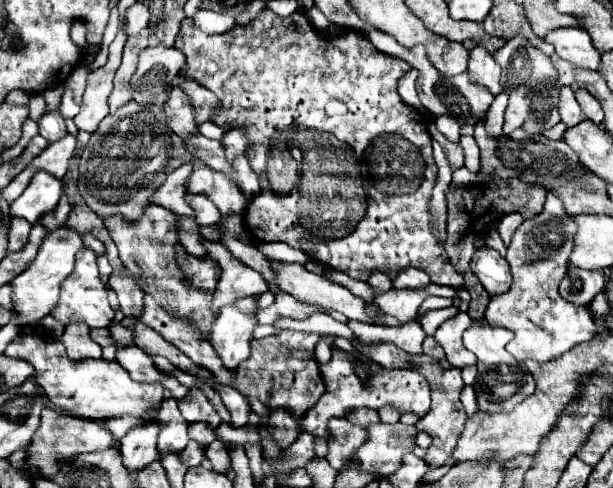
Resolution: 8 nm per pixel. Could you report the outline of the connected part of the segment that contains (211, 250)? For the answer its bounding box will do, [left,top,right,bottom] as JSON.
[204,242,270,316]

